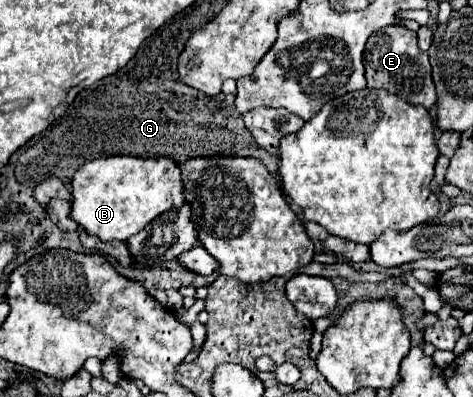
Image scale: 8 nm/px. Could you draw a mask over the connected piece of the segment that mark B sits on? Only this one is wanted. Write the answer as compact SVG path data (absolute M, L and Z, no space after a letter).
M109 156L87 162L77 170L71 180L71 218L89 234L99 236L103 242L127 240L143 230L151 220L183 206L181 170L171 158L133 158Z

